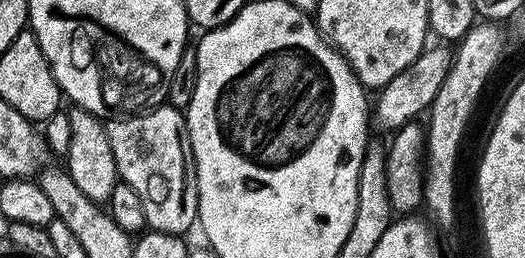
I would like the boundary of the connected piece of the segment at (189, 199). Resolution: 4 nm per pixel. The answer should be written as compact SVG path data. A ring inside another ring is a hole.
M167 107L111 118L106 125L119 180L133 186L137 198L141 198L147 228L182 237L191 227L196 227L199 219L197 174L191 140L187 137L186 115L180 109L178 112Z

